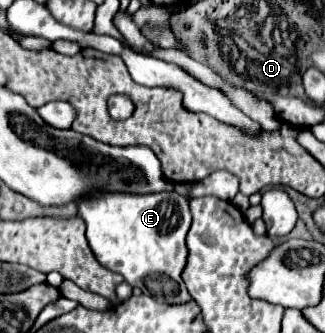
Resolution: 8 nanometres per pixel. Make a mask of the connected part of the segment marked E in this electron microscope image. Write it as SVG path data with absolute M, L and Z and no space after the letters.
M101 192L85 194L79 202L79 216L87 224L87 242L95 254L95 258L109 270L119 272L133 288L139 288L143 294L151 294L157 302L181 304L189 302L189 292L185 290L185 282L181 278L181 270L185 268L187 246L185 236L191 226L189 200L177 192L151 192L151 194L125 194L125 192Z

